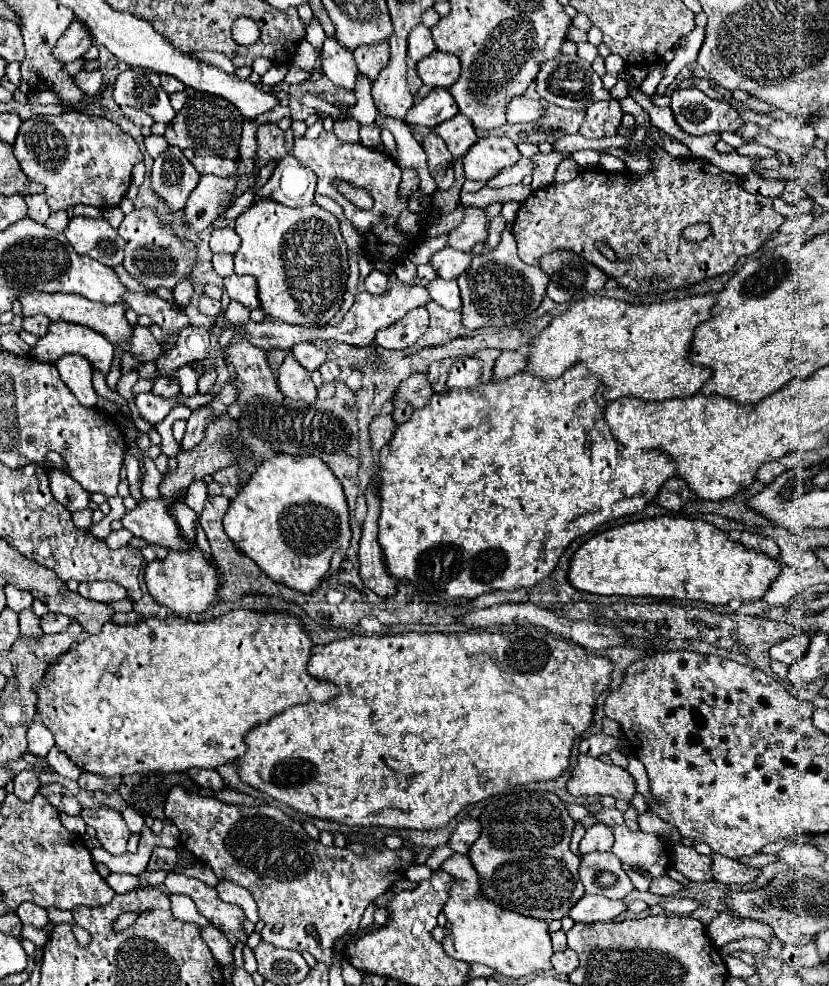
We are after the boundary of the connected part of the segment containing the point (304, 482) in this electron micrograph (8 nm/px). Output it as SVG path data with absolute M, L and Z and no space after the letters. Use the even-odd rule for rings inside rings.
M273 455L263 461L239 489L237 497L231 499L229 511L223 517L223 527L235 547L251 557L269 579L301 593L311 593L329 577L333 553L345 553L351 539L349 509L343 487L333 471L327 469L319 457L311 455Z

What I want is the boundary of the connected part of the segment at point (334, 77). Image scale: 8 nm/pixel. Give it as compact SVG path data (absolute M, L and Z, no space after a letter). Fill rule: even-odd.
M335 37L325 39L321 69L337 87L343 87L343 89L355 87L355 77L359 71L357 71L353 53L345 51Z

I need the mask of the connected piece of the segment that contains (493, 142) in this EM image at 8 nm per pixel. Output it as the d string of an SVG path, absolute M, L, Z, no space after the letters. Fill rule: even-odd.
M485 137L477 139L475 145L463 157L465 177L469 181L487 183L501 169L511 167L519 161L519 151L515 143L507 137Z

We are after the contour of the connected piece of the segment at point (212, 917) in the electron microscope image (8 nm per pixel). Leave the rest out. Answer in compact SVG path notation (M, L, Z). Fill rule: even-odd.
M169 873L163 883L169 889L169 893L189 895L195 901L199 913L205 919L209 919L215 927L219 927L223 931L223 935L233 945L237 945L239 941L243 941L243 943L247 941L247 935L245 935L243 927L241 927L241 923L245 919L241 907L223 903L217 897L215 889L211 889L205 883L201 883L199 879L191 879L191 877L183 875L183 873Z

